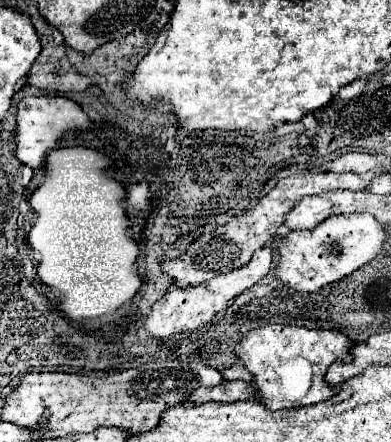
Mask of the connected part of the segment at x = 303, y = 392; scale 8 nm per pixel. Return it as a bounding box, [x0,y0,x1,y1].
[233,325,353,411]

